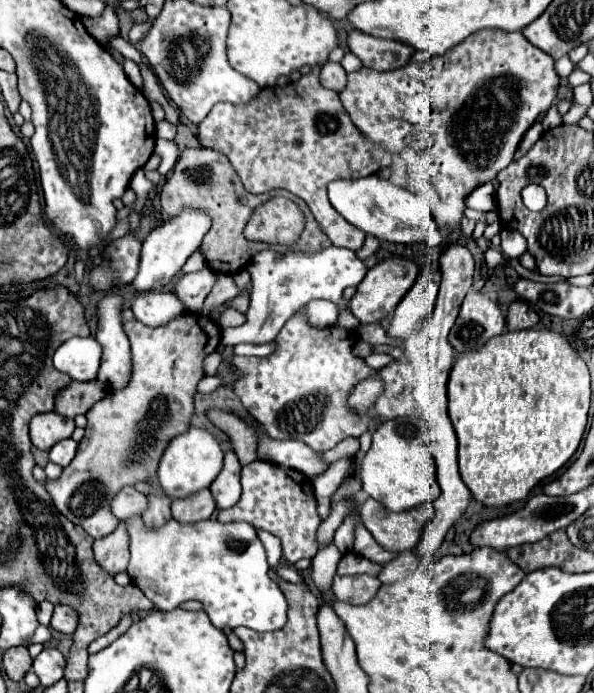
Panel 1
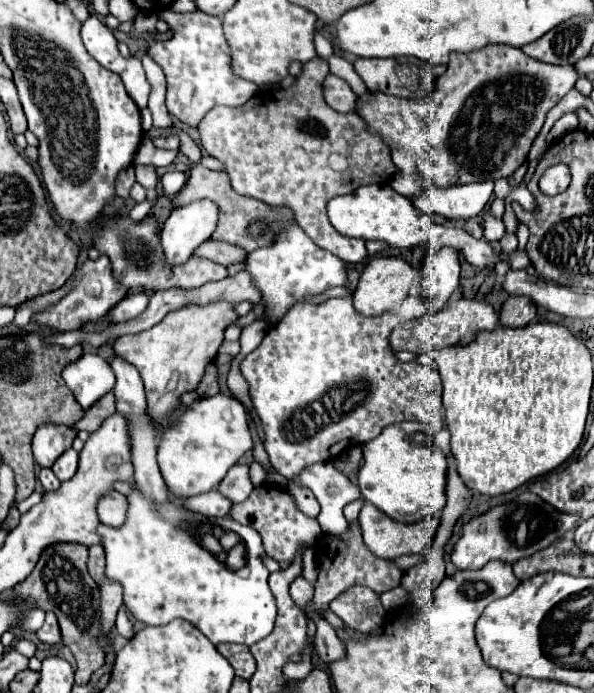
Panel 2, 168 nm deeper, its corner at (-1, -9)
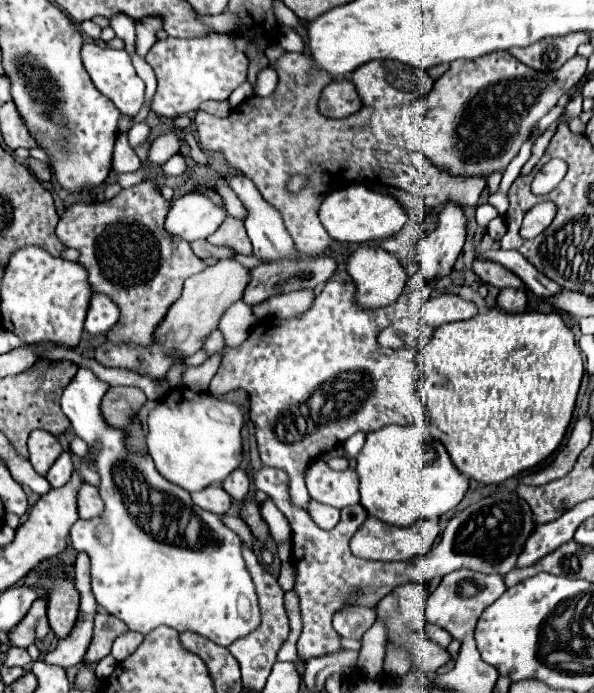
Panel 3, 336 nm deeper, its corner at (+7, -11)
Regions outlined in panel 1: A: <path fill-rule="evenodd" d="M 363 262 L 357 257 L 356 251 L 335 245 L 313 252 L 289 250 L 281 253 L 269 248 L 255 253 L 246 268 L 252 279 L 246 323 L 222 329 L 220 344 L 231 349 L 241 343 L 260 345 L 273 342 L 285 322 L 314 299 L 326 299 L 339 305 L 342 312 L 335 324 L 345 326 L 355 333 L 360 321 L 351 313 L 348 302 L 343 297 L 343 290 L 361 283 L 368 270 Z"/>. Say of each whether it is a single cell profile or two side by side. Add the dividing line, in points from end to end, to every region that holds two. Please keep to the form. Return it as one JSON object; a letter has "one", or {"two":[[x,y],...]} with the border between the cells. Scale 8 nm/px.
{"A":"one"}

